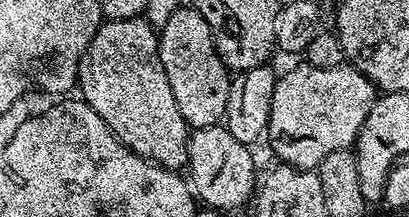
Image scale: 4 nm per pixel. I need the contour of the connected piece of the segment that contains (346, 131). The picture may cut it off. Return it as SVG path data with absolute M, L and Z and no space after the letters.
M300 62L275 81L266 139L271 139L272 150L284 165L318 169L327 154L354 145L376 99L375 85L350 63L344 62L333 70L317 70L317 66Z

